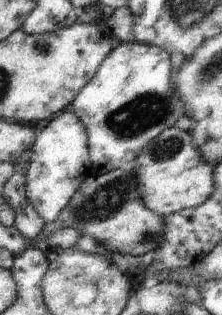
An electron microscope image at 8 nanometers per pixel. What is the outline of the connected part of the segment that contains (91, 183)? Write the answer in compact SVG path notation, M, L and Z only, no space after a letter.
M132 166L101 175L89 175L55 220L54 230L59 232L61 229L75 228L83 236L95 240L97 244L103 244L111 252L148 258L149 254L163 242L161 238L165 228L163 224L165 216L159 216L145 208L137 186L139 182L135 178Z

